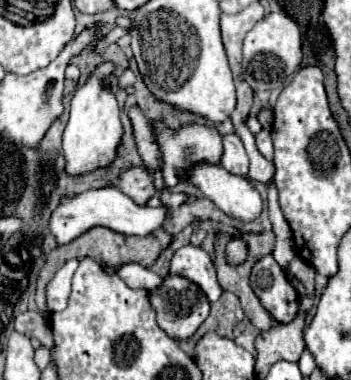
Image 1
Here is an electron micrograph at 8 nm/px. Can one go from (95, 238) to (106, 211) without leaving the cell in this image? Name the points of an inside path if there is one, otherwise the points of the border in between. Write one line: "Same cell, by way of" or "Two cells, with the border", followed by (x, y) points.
Two cells, with the border (57, 246), (67, 245), (92, 227), (97, 226), (107, 227), (109, 230), (117, 231), (127, 236), (149, 235), (152, 234), (152, 231), (161, 228)

